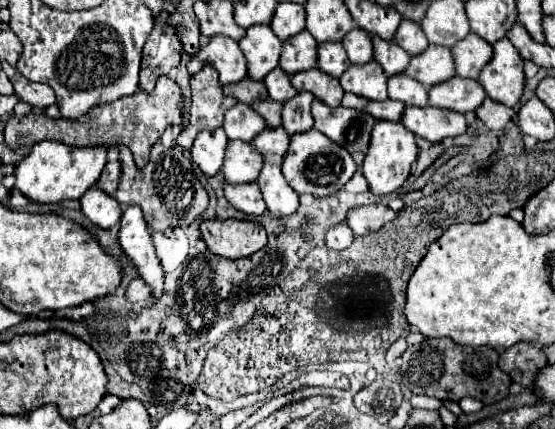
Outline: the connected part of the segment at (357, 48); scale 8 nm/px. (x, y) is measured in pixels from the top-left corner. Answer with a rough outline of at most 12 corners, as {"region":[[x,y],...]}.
{"region":[[353,28],[341,44],[353,64],[373,58],[371,36]]}

